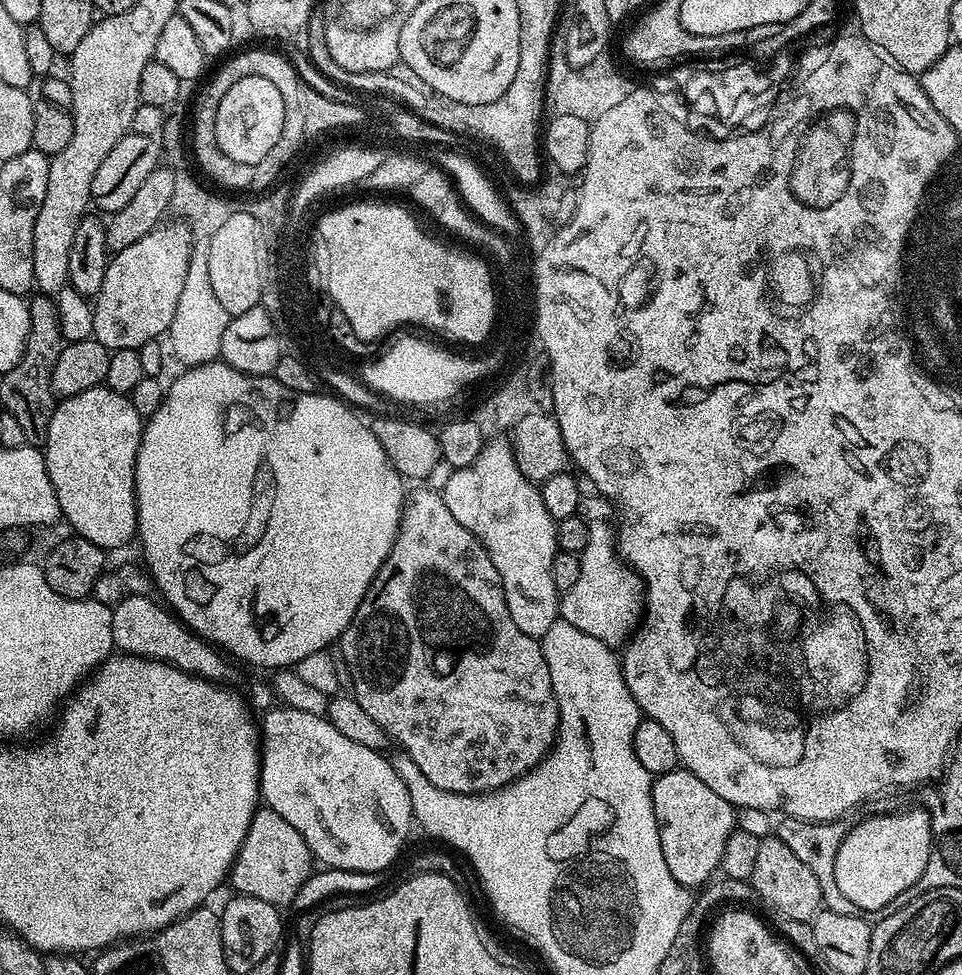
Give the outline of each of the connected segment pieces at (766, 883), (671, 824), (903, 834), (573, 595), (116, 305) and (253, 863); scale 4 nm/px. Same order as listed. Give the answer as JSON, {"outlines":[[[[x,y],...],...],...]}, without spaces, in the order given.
{"outlines":[[[[774,834],[761,839],[750,887],[777,912],[777,917],[786,920],[808,922],[822,908],[818,878],[814,878],[812,871],[790,851],[790,846]]],[[[683,766],[653,779],[652,801],[662,842],[662,858],[666,858],[670,874],[674,874],[674,878],[684,888],[699,889],[699,884],[704,884],[712,875],[717,875],[726,842],[738,828],[737,809],[726,802],[726,798],[714,794],[714,790],[710,790],[702,778]]],[[[925,809],[872,814],[847,831],[834,864],[838,890],[866,914],[887,909],[898,894],[909,891],[925,873],[932,853],[932,819]]],[[[590,523],[590,542],[586,542],[586,550],[579,553],[579,557],[582,562],[582,574],[578,574],[577,584],[570,586],[570,590],[562,593],[559,619],[570,622],[570,626],[578,626],[578,630],[590,634],[590,638],[598,638],[604,644],[609,646],[623,645],[631,637],[642,616],[643,583],[640,577],[620,559],[617,537],[614,535],[613,529],[611,532],[604,524]]],[[[179,223],[157,226],[150,234],[138,238],[134,246],[126,246],[126,250],[109,259],[106,278],[102,278],[102,290],[94,298],[93,307],[92,335],[102,346],[109,350],[140,350],[143,344],[159,336],[161,339],[174,322],[194,243],[189,225]]],[[[260,806],[252,815],[240,853],[232,864],[230,884],[236,887],[239,895],[262,898],[262,902],[277,906],[288,906],[314,872],[312,864],[314,857],[302,834],[298,834],[298,830],[294,830],[294,826],[290,826],[282,814],[270,807]]]]}

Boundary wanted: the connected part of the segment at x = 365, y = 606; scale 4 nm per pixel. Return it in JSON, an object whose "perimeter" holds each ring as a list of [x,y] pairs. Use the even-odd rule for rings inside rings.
{"perimeter":[[[420,486],[416,493],[407,497],[404,505],[404,512],[400,515],[400,529],[394,538],[394,546],[390,550],[390,554],[382,566],[378,570],[378,574],[372,580],[371,586],[366,590],[366,594],[362,598],[362,602],[358,606],[358,610],[354,614],[354,618],[350,622],[350,626],[346,626],[346,630],[340,635],[338,641],[338,649],[340,648],[339,659],[346,666],[346,670],[350,674],[350,692],[358,702],[358,706],[362,706],[362,710],[366,710],[366,714],[370,714],[370,718],[374,718],[374,722],[378,722],[378,726],[385,735],[392,741],[397,740],[401,744],[403,755],[408,756],[414,762],[414,766],[418,766],[418,770],[422,770],[422,774],[426,774],[426,778],[434,786],[438,786],[438,790],[446,790],[447,792],[457,792],[458,794],[470,794],[475,796],[486,792],[497,792],[500,788],[505,788],[507,784],[513,784],[517,778],[524,776],[532,769],[536,768],[544,761],[545,756],[552,750],[552,745],[556,742],[556,737],[560,730],[560,711],[558,710],[558,702],[554,698],[554,690],[550,682],[550,666],[546,666],[546,658],[544,652],[540,649],[540,640],[530,634],[522,634],[522,630],[518,630],[518,626],[514,626],[514,618],[510,618],[510,606],[506,606],[506,594],[502,590],[502,582],[498,578],[498,570],[494,570],[494,562],[490,562],[490,554],[482,546],[482,542],[470,530],[466,530],[462,526],[462,522],[457,522],[454,514],[450,514],[449,508],[446,507],[443,495],[439,491],[433,490],[428,486]]]}

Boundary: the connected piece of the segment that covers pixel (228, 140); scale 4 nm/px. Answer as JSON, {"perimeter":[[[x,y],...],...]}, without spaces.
{"perimeter":[[[247,76],[230,90],[226,90],[226,98],[218,102],[218,122],[216,137],[218,146],[222,146],[222,154],[234,162],[257,164],[262,162],[274,150],[284,125],[284,102],[282,94],[274,87],[274,82],[258,76]]]}

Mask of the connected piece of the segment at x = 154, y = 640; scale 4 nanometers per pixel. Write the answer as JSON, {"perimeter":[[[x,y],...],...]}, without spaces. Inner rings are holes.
{"perimeter":[[[131,593],[113,605],[111,638],[113,645],[125,655],[161,660],[204,680],[213,682],[226,680],[227,659],[207,640],[201,639],[191,629],[185,627],[167,607],[146,596]]]}

